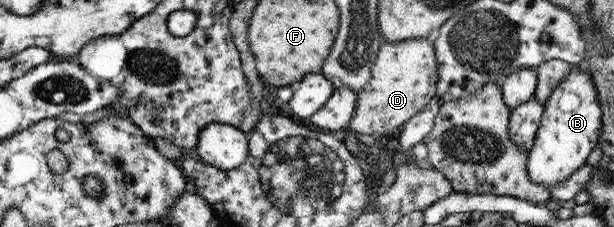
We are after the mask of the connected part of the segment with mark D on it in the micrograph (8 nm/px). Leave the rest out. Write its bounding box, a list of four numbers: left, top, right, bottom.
[349,36,438,136]

